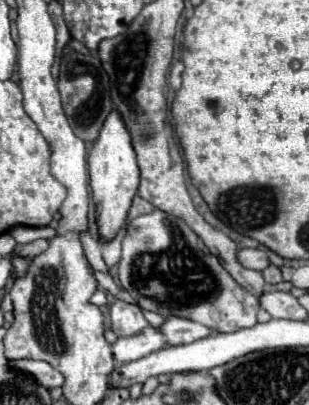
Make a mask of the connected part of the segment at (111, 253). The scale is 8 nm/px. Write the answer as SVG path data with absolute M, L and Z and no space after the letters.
M122 233L112 241L114 245L112 245L112 243L104 245L104 253L102 253L102 255L104 255L104 261L106 261L108 269L114 267L114 265L118 263L118 259L120 259L120 247L118 247L118 245L120 245L120 239L122 239Z

